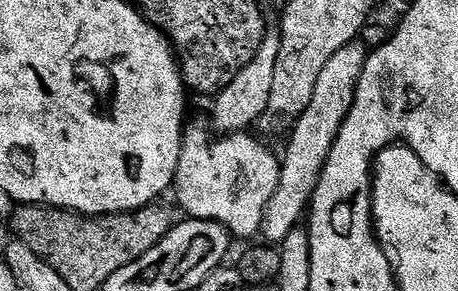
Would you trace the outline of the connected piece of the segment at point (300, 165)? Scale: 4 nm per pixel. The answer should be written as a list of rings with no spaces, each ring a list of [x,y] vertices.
[[[359,42],[348,43],[338,49],[338,53],[330,57],[330,61],[326,61],[326,66],[318,77],[318,85],[314,85],[310,105],[306,105],[306,109],[294,121],[292,136],[288,139],[284,155],[282,151],[278,189],[266,205],[260,226],[260,235],[269,244],[278,245],[284,240],[286,233],[293,231],[309,210],[312,194],[330,157],[330,149],[338,137],[338,129],[342,129],[342,121],[348,116],[348,110],[356,96],[356,86],[366,58],[366,51],[360,46]]]

